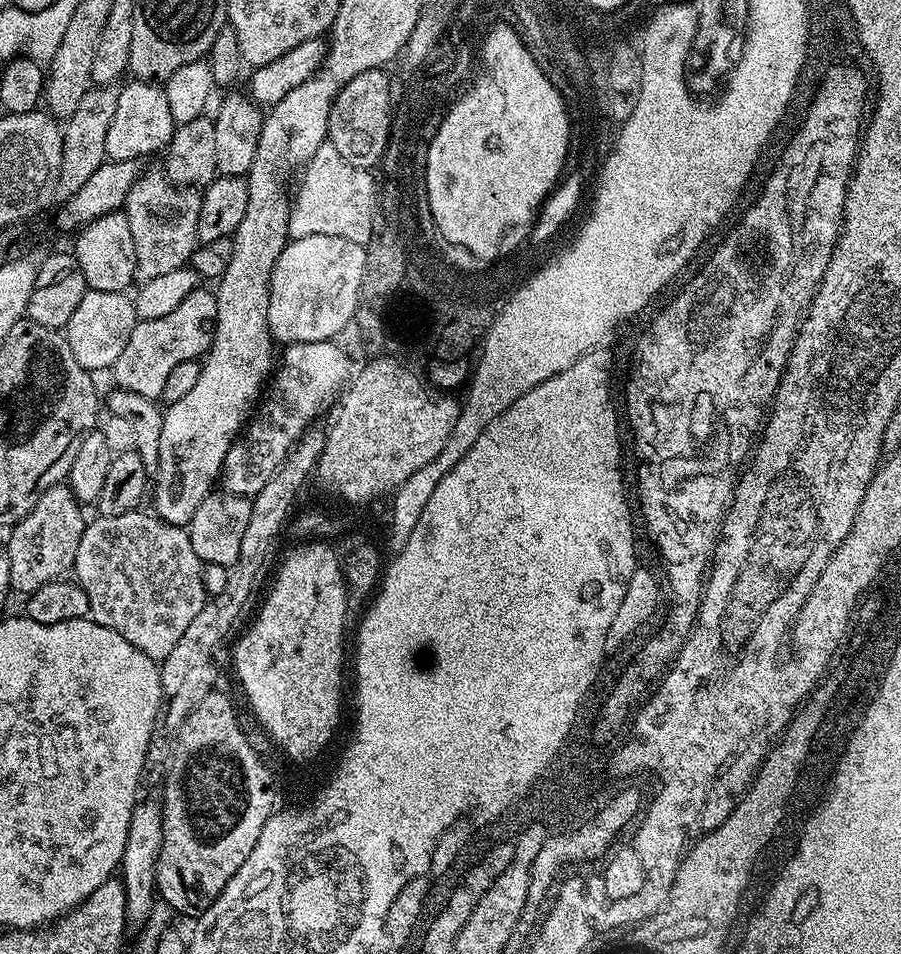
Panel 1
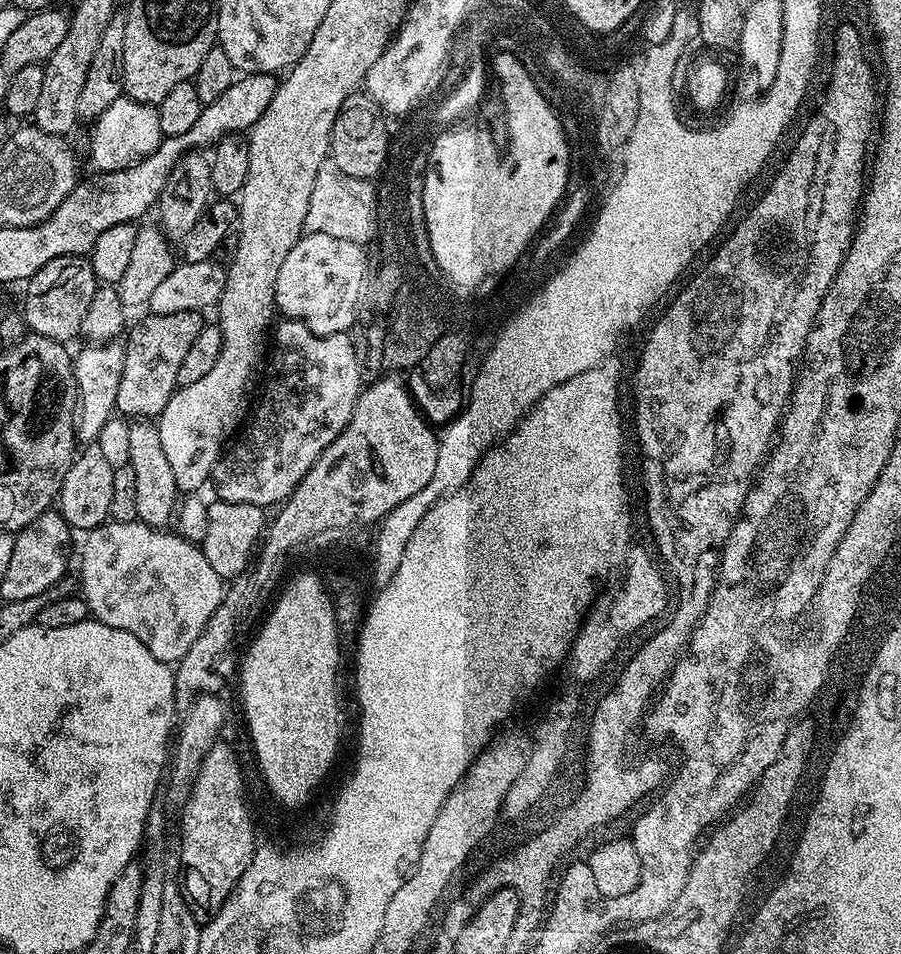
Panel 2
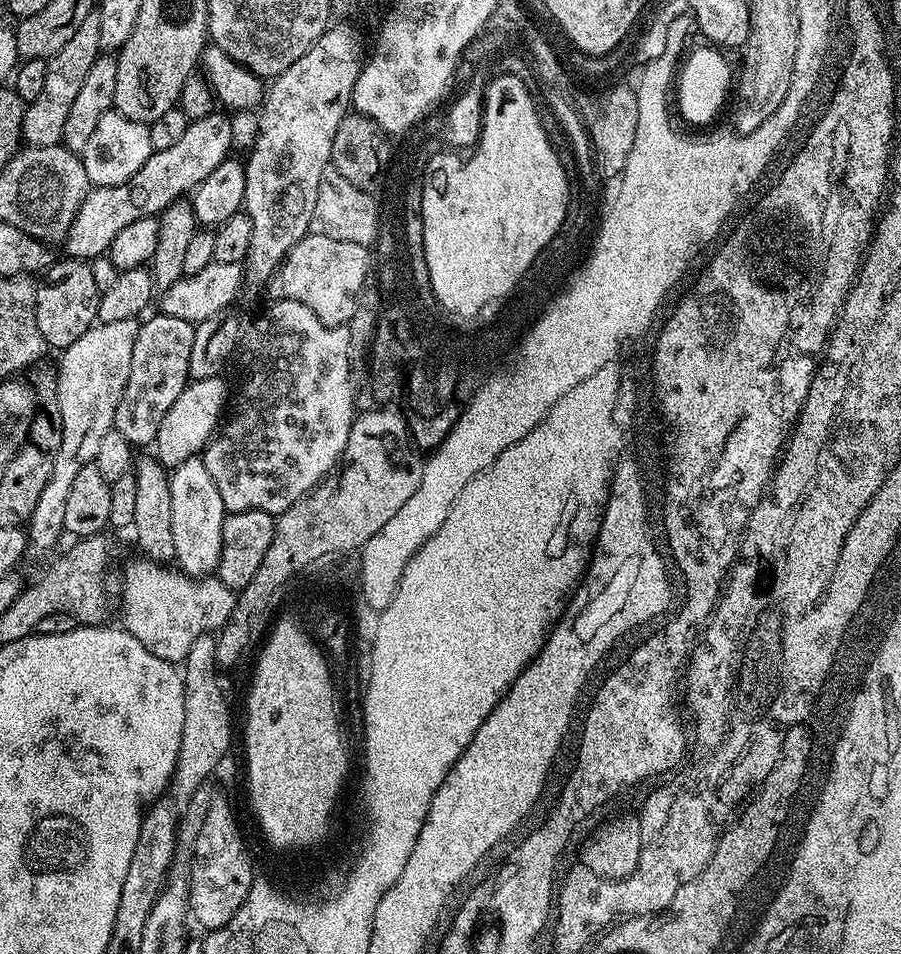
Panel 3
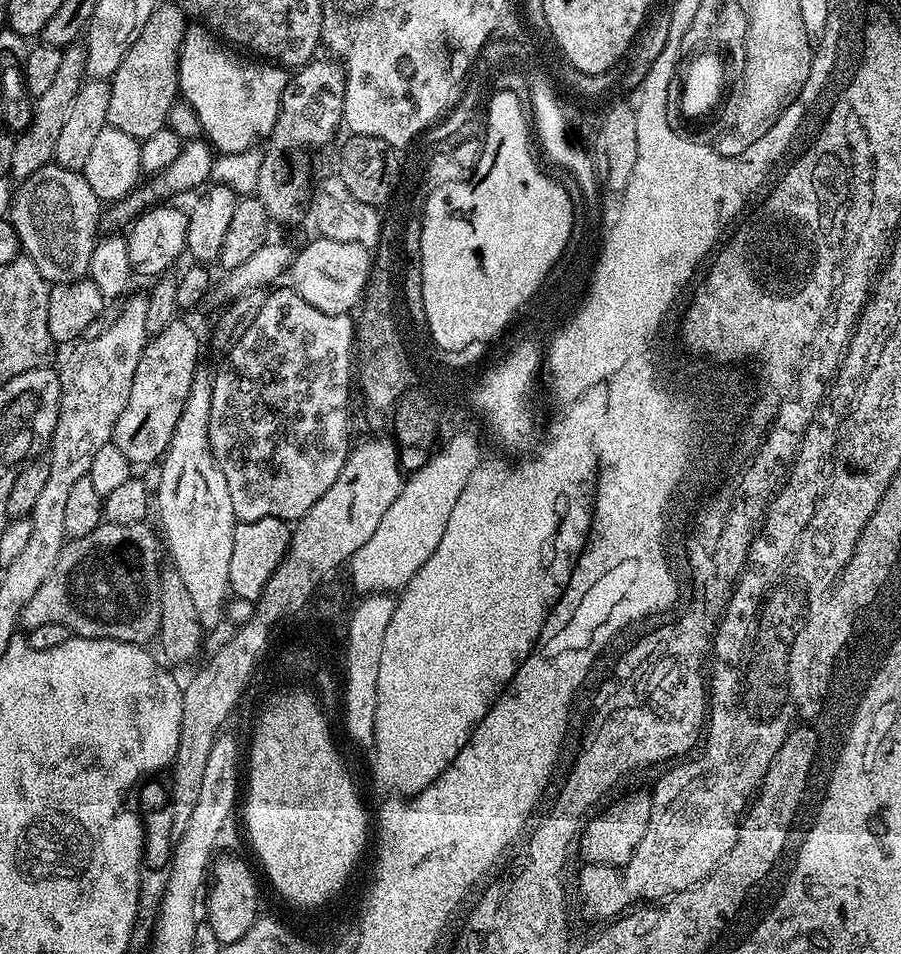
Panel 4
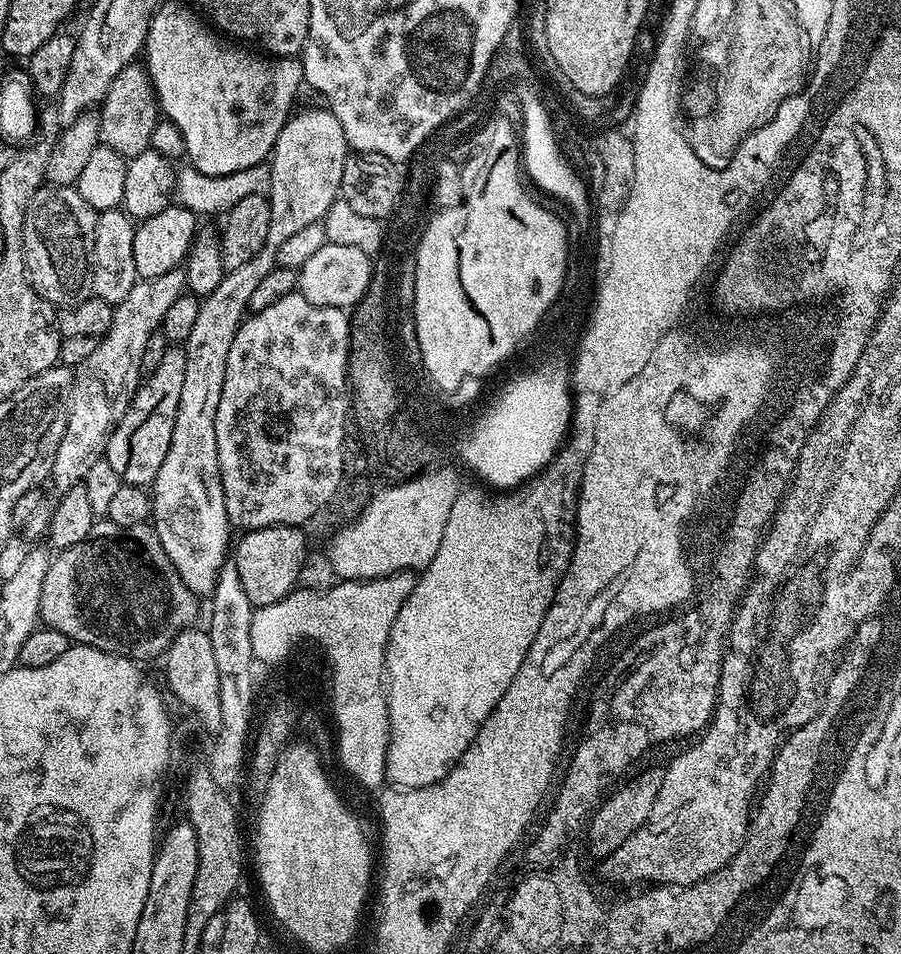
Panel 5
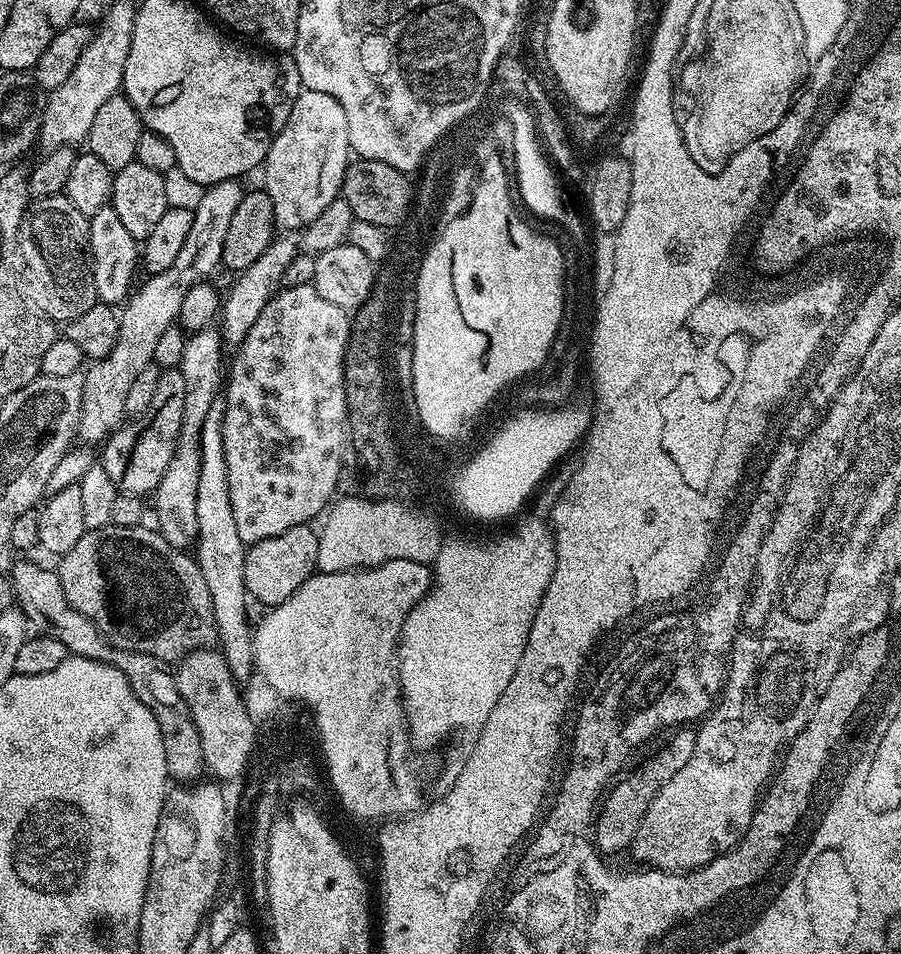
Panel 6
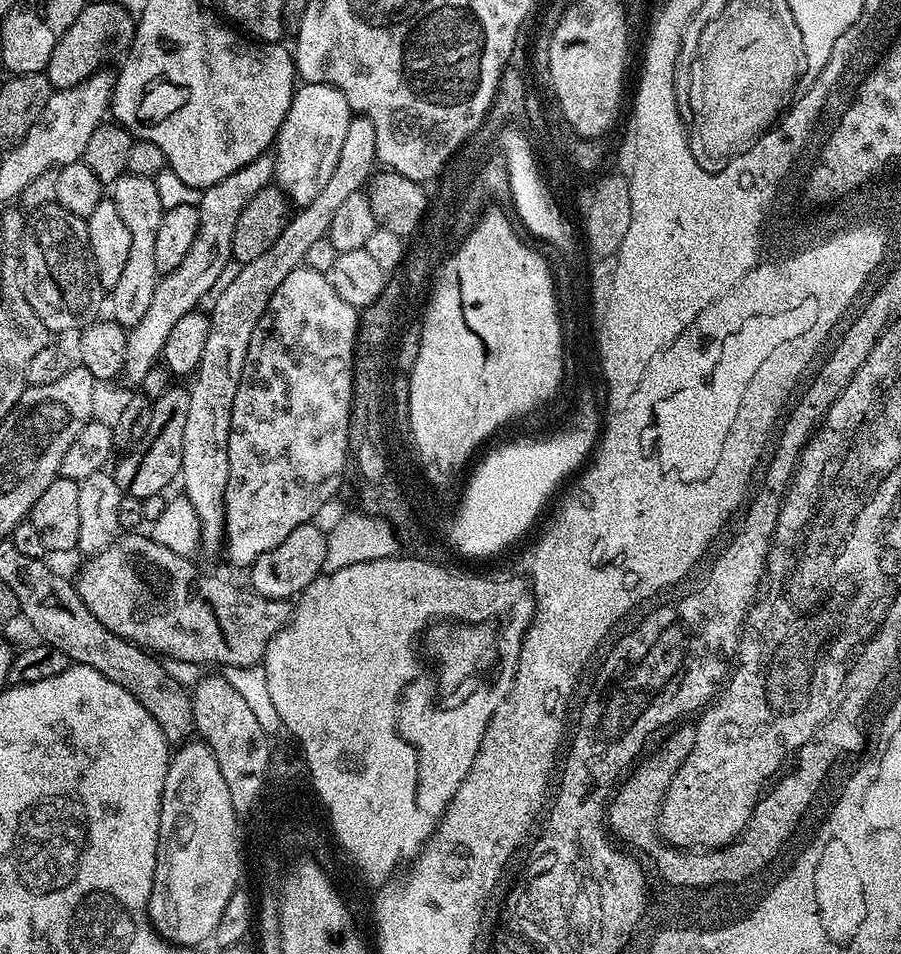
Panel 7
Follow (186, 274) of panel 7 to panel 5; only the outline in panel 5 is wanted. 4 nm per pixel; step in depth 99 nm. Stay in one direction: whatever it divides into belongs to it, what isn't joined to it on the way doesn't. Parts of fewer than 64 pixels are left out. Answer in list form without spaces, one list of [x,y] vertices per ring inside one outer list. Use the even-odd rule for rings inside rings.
[[[180,270],[149,280],[137,279],[126,298],[113,307],[110,330],[97,339],[90,355],[75,365],[66,434],[62,434],[62,442],[58,442],[58,454],[54,454],[50,477],[50,484],[56,487],[57,493],[84,483],[86,470],[90,470],[94,462],[104,459],[110,434],[118,426],[122,414],[126,414],[132,396],[142,383],[142,350],[146,350],[150,334],[161,331],[166,310],[170,310],[170,306],[174,306],[177,298],[185,292],[184,274]]]

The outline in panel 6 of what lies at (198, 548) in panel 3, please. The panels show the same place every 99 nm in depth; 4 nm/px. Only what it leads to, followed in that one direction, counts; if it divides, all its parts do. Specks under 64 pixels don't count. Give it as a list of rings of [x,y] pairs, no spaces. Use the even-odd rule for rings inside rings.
[[[301,91],[286,126],[274,138],[262,165],[263,191],[274,202],[274,222],[281,233],[299,233],[341,195],[350,163],[346,113],[330,94]],[[215,327],[203,328],[200,332],[191,333],[184,341],[180,373],[186,382],[186,407],[182,410],[182,430],[180,440],[174,450],[174,458],[170,458],[170,466],[166,474],[162,474],[162,482],[158,482],[154,493],[156,499],[156,520],[158,531],[166,538],[168,544],[175,548],[188,550],[198,539],[198,470],[200,469],[200,435],[202,422],[206,422],[206,414],[210,414],[210,406],[214,406],[222,390],[222,379],[226,374],[226,345],[223,336]]]

